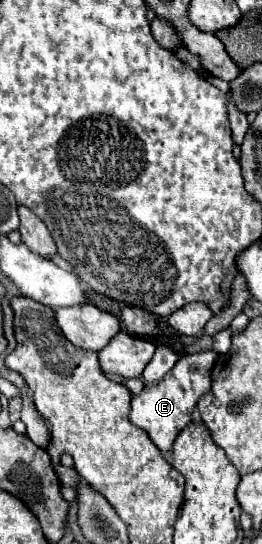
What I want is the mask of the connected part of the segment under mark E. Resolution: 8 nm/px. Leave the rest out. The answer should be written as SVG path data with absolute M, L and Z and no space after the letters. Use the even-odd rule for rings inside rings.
M214 350L184 356L176 362L172 372L168 372L168 376L160 384L144 386L140 394L132 396L130 422L140 426L162 454L172 452L172 444L176 436L192 422L192 414L194 414L198 400L210 392L210 386L212 386L210 372L214 368L216 358L218 354Z

